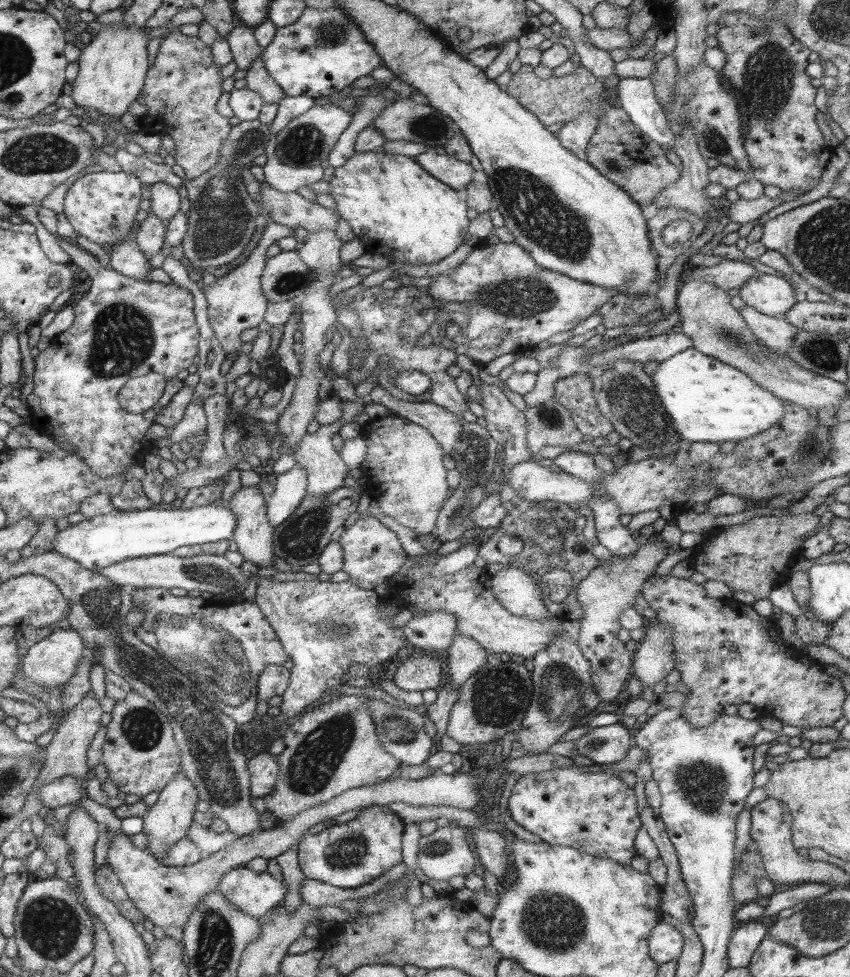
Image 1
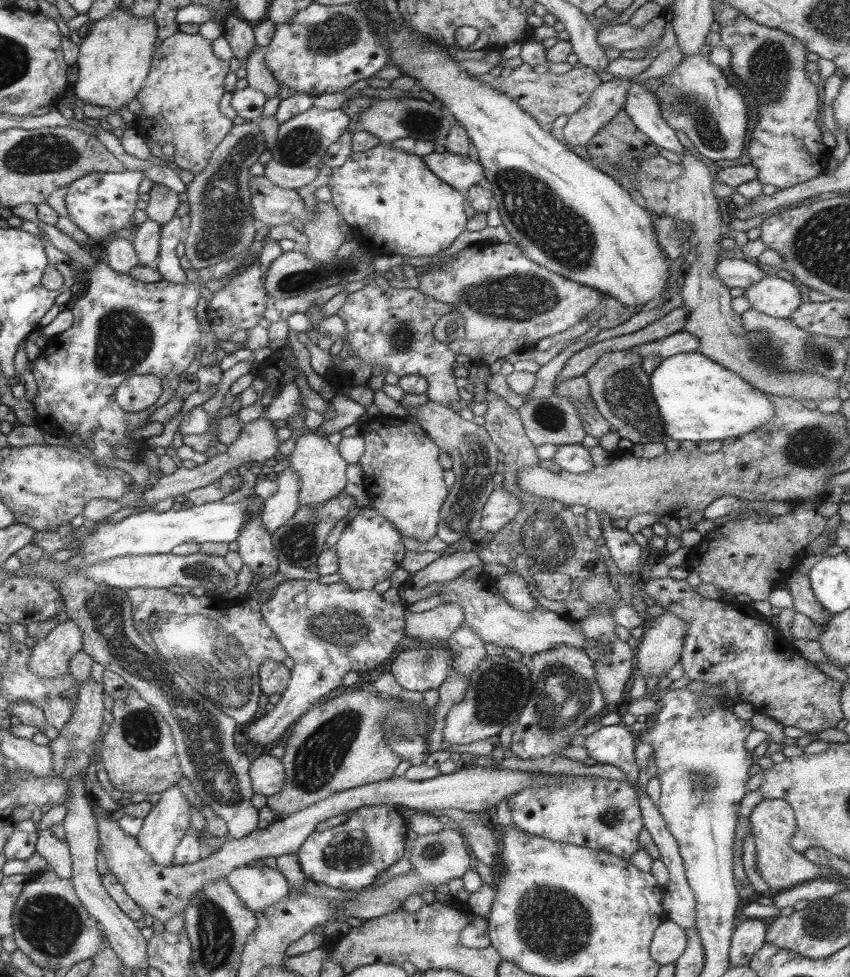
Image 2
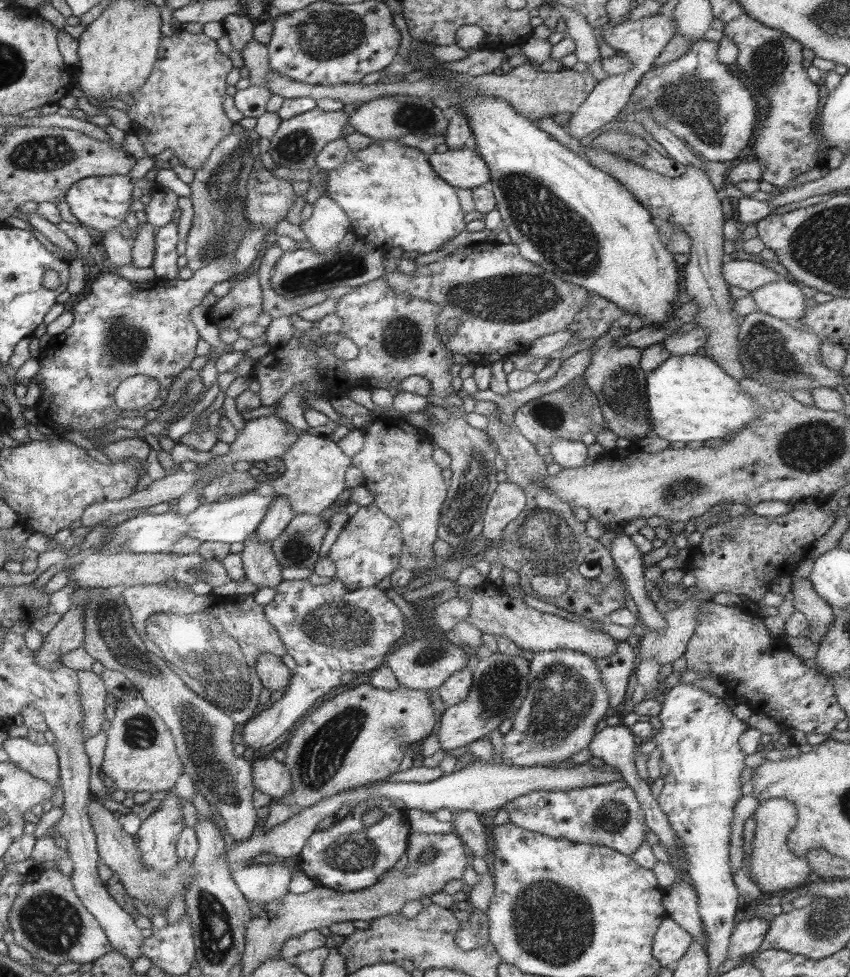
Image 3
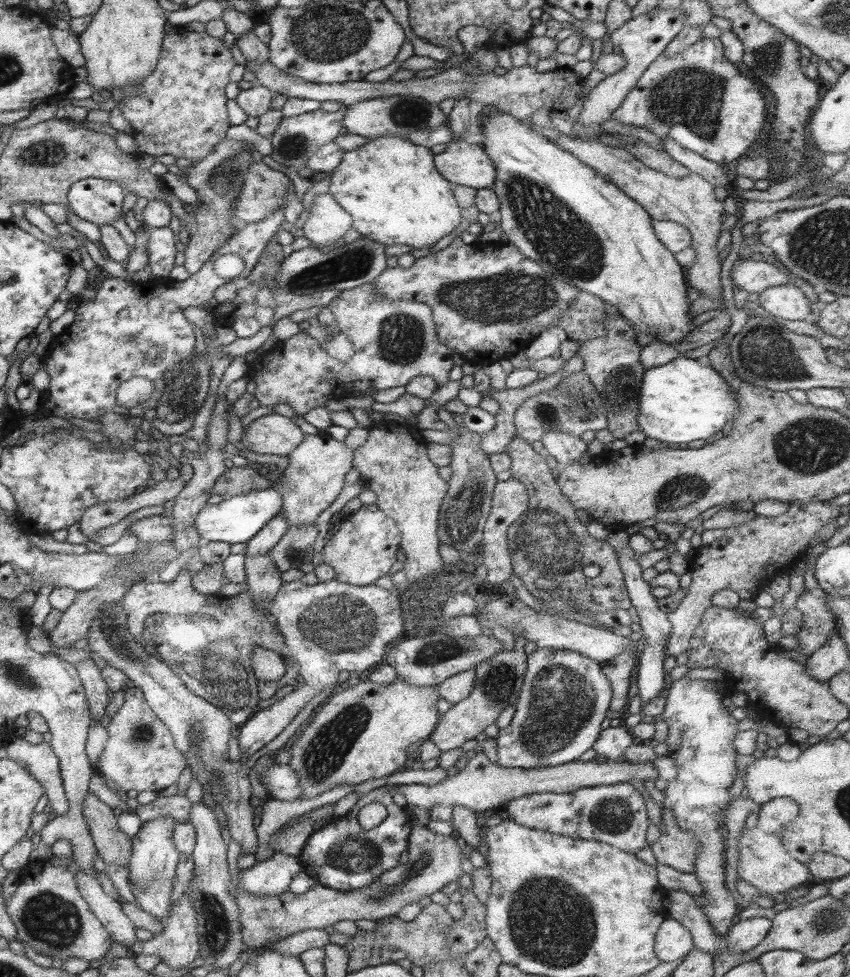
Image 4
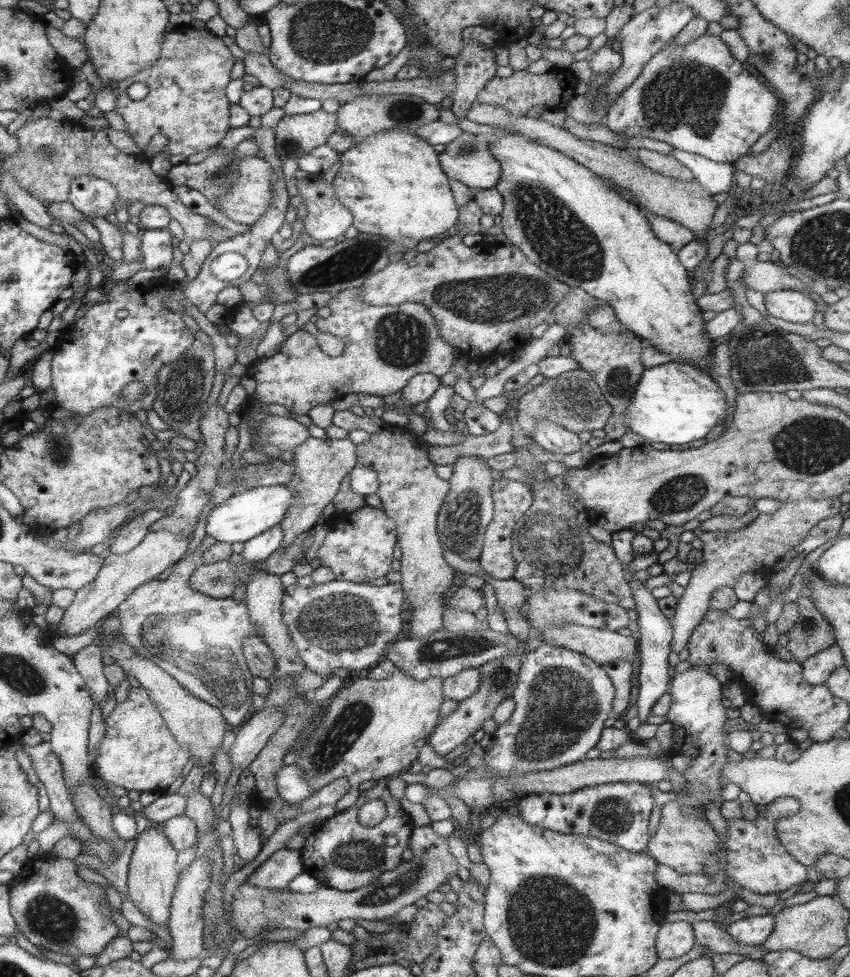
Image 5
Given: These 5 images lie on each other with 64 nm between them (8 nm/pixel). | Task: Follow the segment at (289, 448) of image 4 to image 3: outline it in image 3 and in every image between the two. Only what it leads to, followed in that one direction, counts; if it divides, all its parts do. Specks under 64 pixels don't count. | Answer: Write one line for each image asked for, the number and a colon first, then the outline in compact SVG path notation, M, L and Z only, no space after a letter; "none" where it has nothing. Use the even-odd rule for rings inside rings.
3: M263 416L251 422L245 422L237 438L229 444L231 450L227 456L219 456L217 468L225 468L235 460L247 460L257 466L263 466L265 460L281 458L299 438L301 434L295 432L279 416Z

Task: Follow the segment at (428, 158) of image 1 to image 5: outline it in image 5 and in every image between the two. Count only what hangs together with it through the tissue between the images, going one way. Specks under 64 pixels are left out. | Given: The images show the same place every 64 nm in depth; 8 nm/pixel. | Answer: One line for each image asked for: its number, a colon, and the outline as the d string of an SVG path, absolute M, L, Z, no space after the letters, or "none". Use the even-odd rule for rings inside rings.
2: M443 152L443 154L427 154L423 156L427 168L431 168L431 172L435 172L435 176L439 176L439 180L443 180L445 184L451 184L455 190L471 190L471 186L477 186L479 182L487 180L487 170L483 168L483 164L473 162L467 154L451 154L451 152Z
3: M465 146L451 148L441 154L429 156L431 168L451 186L459 188L481 188L483 184L491 182L491 168L485 158L477 150L469 150Z
4: M463 138L445 144L445 150L435 154L435 164L447 182L475 190L493 186L499 174L499 168L493 166L483 144L469 144Z
5: M461 132L445 146L441 164L447 178L473 190L489 190L503 180L503 164L493 156L489 142L477 140L471 132Z

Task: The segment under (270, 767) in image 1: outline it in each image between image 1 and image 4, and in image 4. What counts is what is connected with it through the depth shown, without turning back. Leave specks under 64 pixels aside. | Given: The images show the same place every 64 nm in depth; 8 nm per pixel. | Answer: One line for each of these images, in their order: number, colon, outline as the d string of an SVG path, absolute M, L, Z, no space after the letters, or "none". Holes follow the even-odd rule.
2: M269 752L261 754L251 762L249 776L251 776L251 788L255 794L263 794L269 798L279 794L285 788L283 762L269 756Z
3: M261 756L253 762L253 786L263 794L271 796L271 800L281 800L295 792L291 770L277 762L273 756Z
4: M277 764L271 766L265 774L265 784L271 790L273 800L283 800L283 802L295 802L303 798L303 786L299 774L289 766L289 764Z

